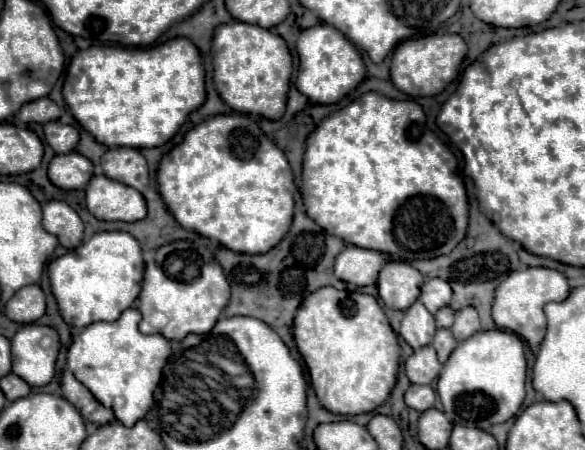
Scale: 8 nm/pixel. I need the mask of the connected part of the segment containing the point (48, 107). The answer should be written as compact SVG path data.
M46 96L46 98L38 98L38 102L26 102L26 106L22 106L22 110L18 112L18 118L22 122L46 124L50 120L60 118L60 108Z

